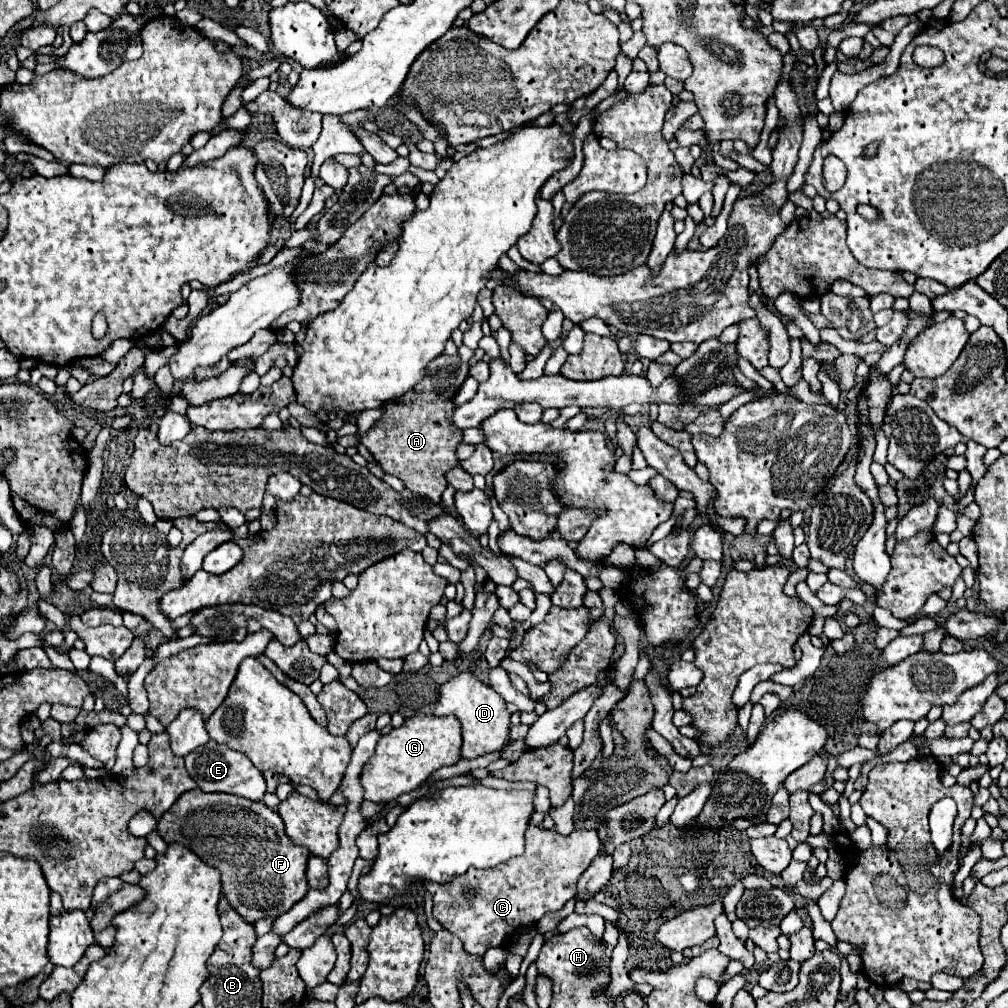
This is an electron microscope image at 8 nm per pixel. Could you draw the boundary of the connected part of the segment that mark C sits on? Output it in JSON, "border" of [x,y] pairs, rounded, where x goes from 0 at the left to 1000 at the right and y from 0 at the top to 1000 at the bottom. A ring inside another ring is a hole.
{"border":[[[526,819],[522,825],[522,845],[508,853],[494,857],[492,861],[472,863],[466,861],[458,869],[450,869],[442,877],[433,875],[419,875],[421,881],[431,891],[431,911],[450,929],[454,929],[460,937],[460,942],[468,948],[480,948],[484,940],[500,938],[508,927],[514,925],[518,919],[532,917],[542,905],[556,903],[563,893],[571,887],[571,875],[575,867],[585,859],[585,855],[595,847],[597,835],[591,823],[569,823],[565,829],[558,829],[550,823]]]}

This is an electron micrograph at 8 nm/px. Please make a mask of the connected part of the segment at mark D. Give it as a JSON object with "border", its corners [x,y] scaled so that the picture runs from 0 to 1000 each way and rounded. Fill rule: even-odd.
{"border":[[[458,667],[448,675],[440,677],[437,683],[437,692],[431,702],[433,710],[450,708],[458,718],[458,752],[472,752],[490,744],[498,744],[506,726],[506,706],[496,688],[492,688],[484,679],[472,673],[468,667]]]}

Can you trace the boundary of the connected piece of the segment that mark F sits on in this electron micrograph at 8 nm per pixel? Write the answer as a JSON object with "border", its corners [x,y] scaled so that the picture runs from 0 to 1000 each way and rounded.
{"border":[[[194,782],[183,786],[183,790],[171,798],[155,823],[163,835],[179,835],[204,857],[218,863],[220,887],[246,917],[280,909],[306,885],[304,857],[308,845],[284,829],[280,812],[262,796],[218,786],[206,788]]]}

